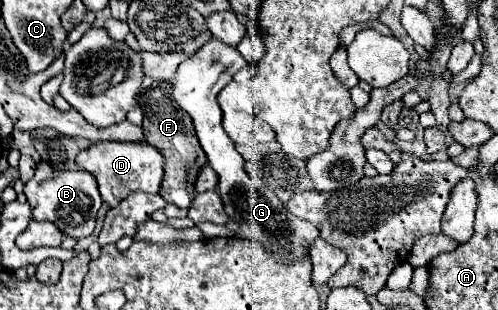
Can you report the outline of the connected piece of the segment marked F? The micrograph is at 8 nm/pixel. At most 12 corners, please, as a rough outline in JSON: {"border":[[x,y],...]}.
{"border":[[172,83],[138,95],[146,141],[166,157],[160,195],[188,209],[206,165]]}

